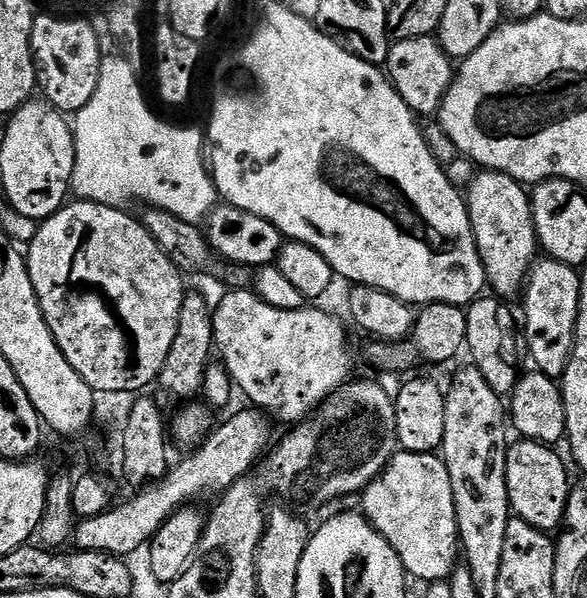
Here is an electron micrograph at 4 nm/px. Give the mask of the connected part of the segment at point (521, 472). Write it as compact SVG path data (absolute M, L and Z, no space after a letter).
M517 439L505 454L505 478L510 510L523 518L531 527L553 531L562 524L565 504L569 502L571 484L569 473L561 462L557 449L537 441Z

